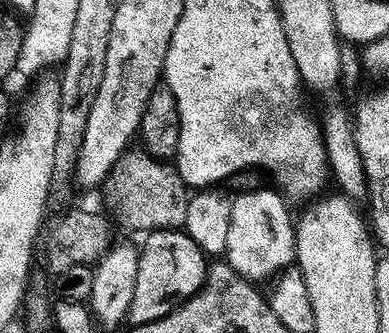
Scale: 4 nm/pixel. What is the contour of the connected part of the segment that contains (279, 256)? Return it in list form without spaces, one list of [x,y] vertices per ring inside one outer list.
[[[261,188],[235,194],[230,198],[232,217],[228,228],[228,244],[224,261],[236,272],[240,272],[240,276],[255,284],[262,284],[265,278],[273,279],[296,258],[295,219],[293,217],[290,219],[290,210],[286,207],[287,199],[277,189],[269,189]]]

